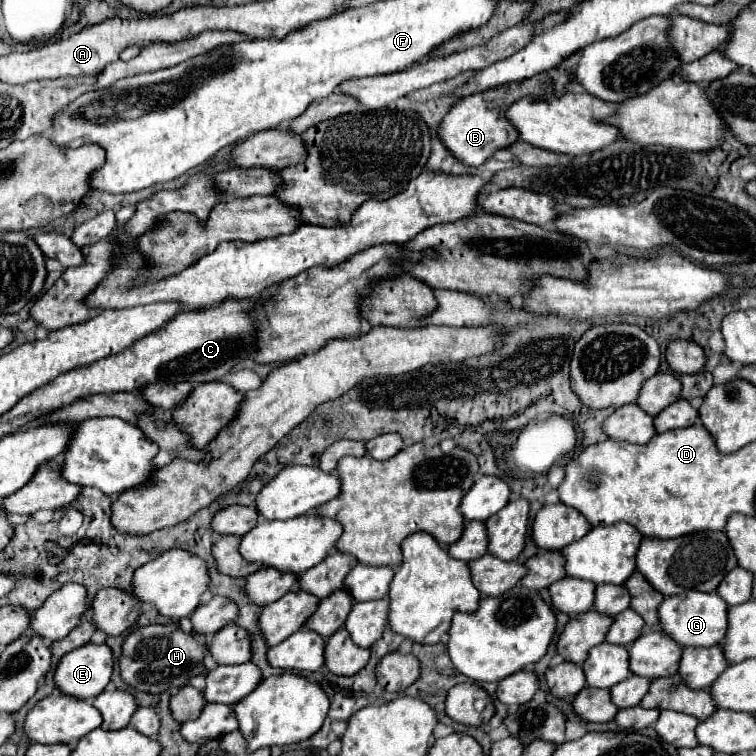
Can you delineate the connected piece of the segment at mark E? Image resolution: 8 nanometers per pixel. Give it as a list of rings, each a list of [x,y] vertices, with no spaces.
[[[87,642],[67,652],[57,670],[55,684],[63,694],[93,700],[105,690],[113,674],[113,652],[107,644]]]

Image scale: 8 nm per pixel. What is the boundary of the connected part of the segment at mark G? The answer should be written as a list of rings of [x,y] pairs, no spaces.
[[[683,592],[677,596],[667,596],[659,606],[659,620],[661,630],[675,638],[683,648],[687,646],[715,646],[721,644],[727,634],[727,602],[717,594],[705,592]]]

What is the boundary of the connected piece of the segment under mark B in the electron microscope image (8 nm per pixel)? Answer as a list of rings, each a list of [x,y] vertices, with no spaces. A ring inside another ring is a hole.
[[[561,66],[559,70],[549,70],[547,74],[539,74],[535,78],[529,78],[527,82],[519,82],[519,86],[501,86],[495,90],[479,92],[467,98],[461,98],[453,104],[453,108],[445,114],[445,118],[439,124],[439,140],[449,150],[453,158],[467,166],[481,166],[495,150],[511,146],[515,140],[519,140],[517,132],[509,122],[501,122],[505,108],[515,102],[521,96],[545,96],[545,94],[563,94],[567,82],[571,80],[569,72]]]

